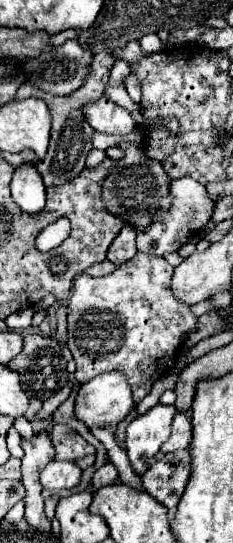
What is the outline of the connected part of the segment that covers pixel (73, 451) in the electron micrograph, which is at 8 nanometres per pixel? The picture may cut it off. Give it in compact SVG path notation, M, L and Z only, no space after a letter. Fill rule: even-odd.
M54 425L50 431L52 443L56 447L56 459L60 461L76 461L84 455L94 455L96 449L88 441L84 441L72 427Z

